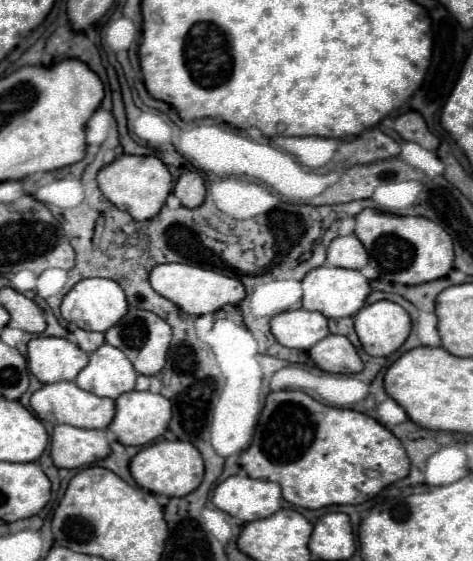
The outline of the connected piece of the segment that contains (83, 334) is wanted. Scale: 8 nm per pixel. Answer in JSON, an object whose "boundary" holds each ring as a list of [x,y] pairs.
{"boundary":[[[75,329],[71,333],[71,339],[85,351],[85,353],[93,353],[97,347],[101,347],[105,343],[105,337],[101,333],[93,333],[93,331],[83,331],[83,329]]]}

